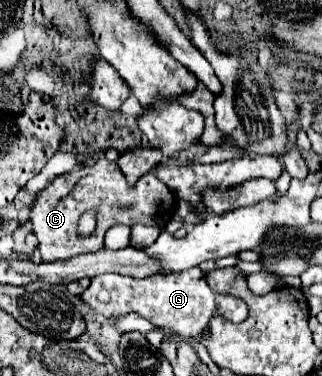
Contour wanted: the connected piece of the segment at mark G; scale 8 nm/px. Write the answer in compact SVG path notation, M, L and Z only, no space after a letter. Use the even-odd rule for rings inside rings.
M200 267L186 269L184 273L174 275L150 275L146 279L134 279L118 273L104 273L92 279L88 291L82 295L82 301L92 307L98 317L108 319L114 315L126 315L130 311L142 315L152 325L162 329L172 329L182 337L198 337L210 323L210 315L222 315L232 323L240 323L248 317L248 305L244 299L216 293L204 281Z

